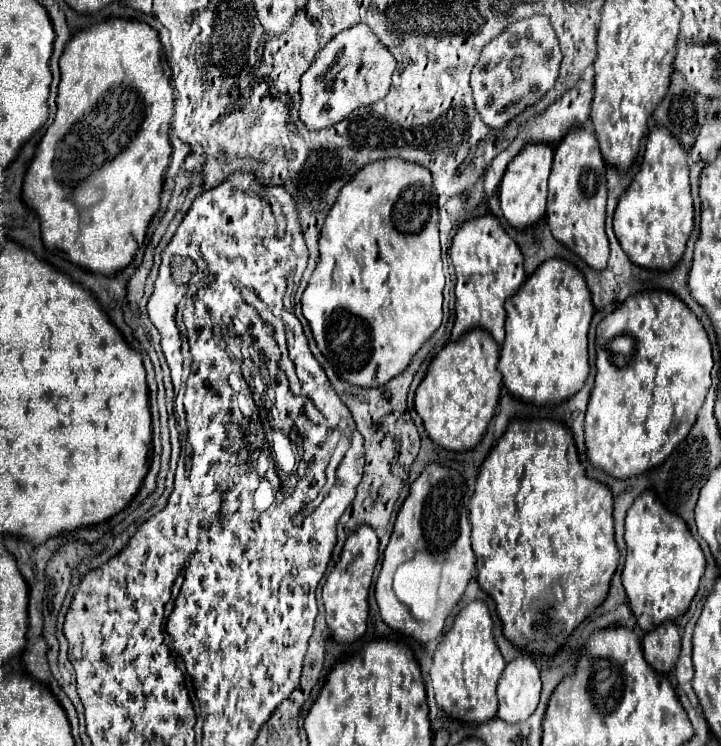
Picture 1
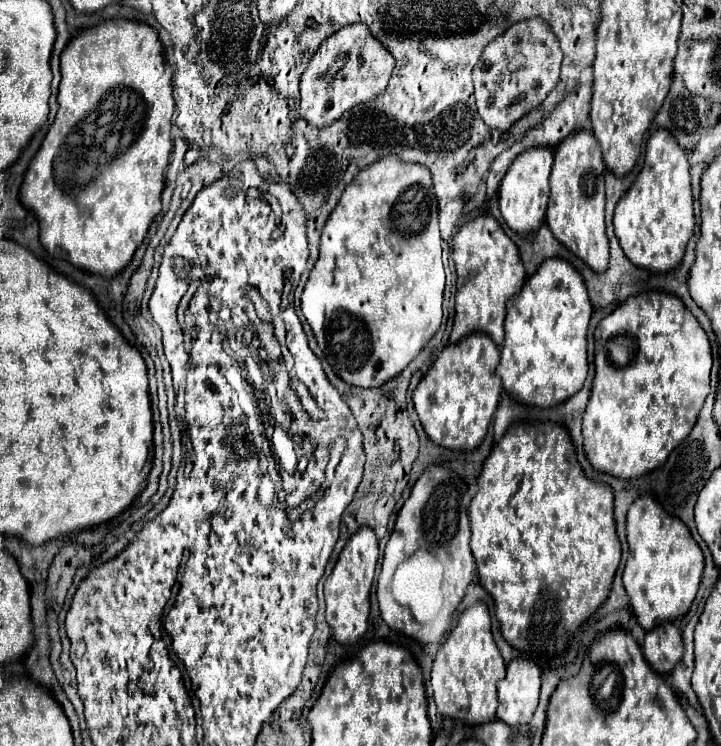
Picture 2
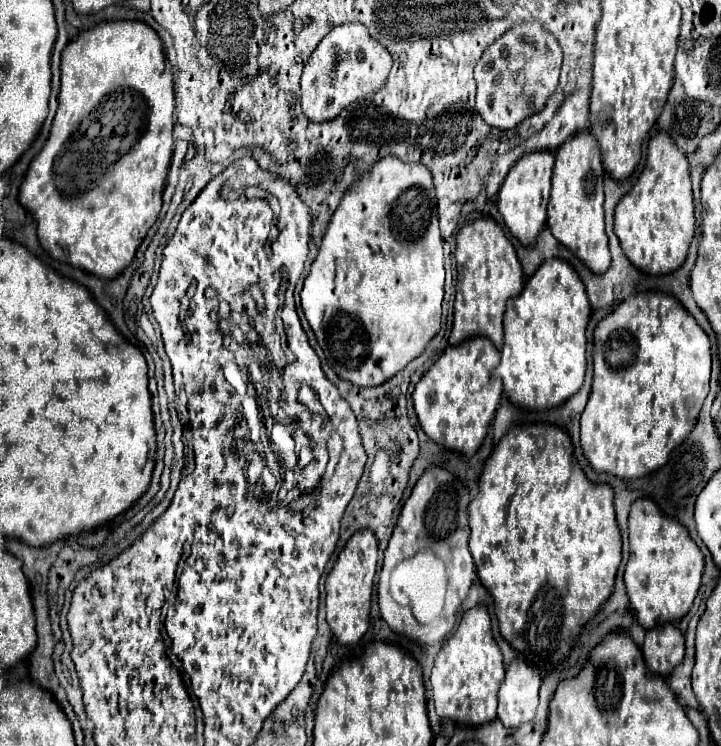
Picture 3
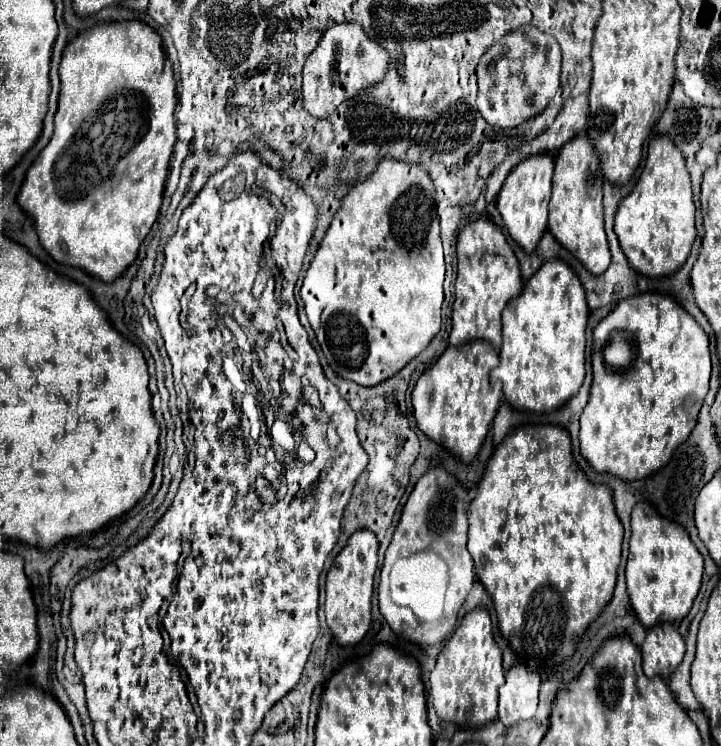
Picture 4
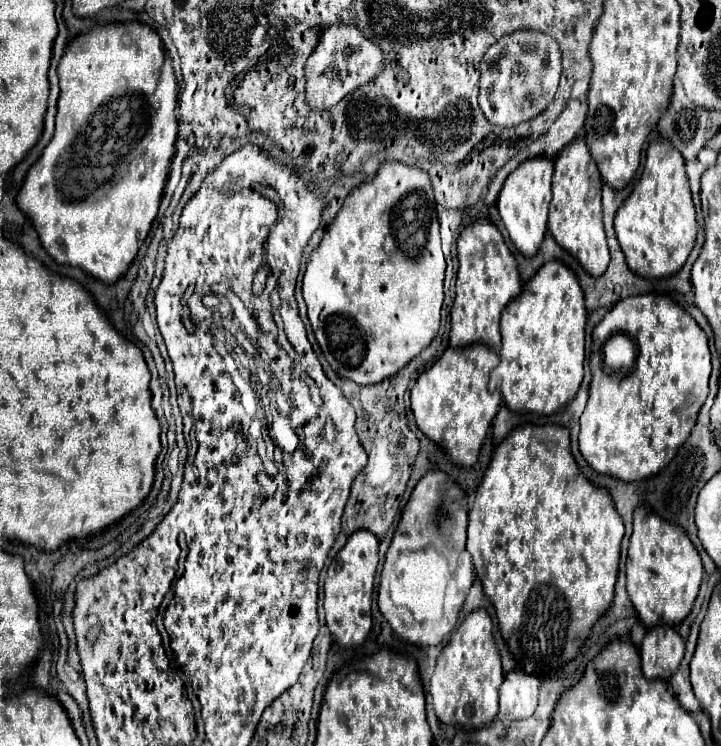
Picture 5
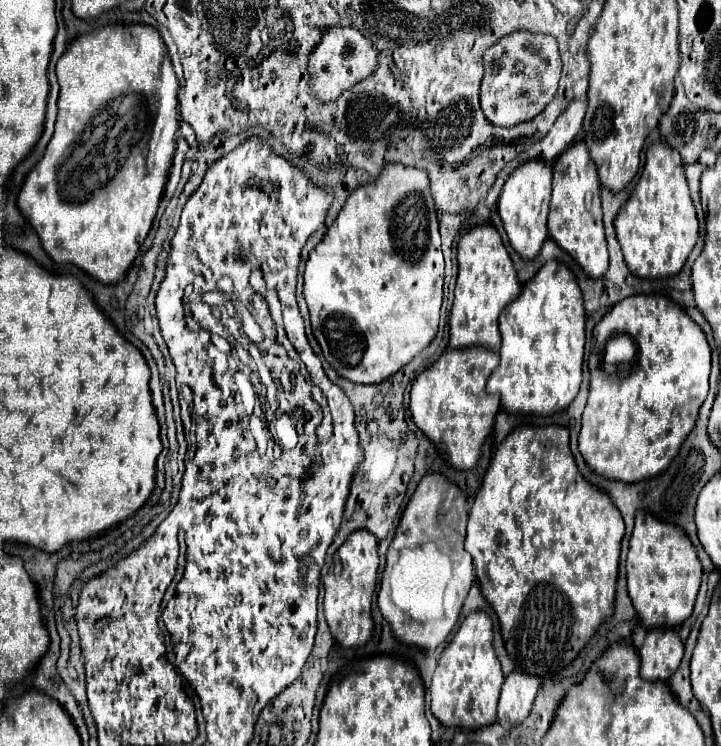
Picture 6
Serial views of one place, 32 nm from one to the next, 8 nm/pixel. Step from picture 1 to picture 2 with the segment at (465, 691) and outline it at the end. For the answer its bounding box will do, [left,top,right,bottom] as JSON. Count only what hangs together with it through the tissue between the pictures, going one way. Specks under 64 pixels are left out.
[430,602,506,724]

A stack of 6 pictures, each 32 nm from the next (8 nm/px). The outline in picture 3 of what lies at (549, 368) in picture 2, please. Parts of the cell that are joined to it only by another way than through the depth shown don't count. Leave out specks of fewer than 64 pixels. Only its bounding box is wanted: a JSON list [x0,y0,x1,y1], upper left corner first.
[494,260,590,408]

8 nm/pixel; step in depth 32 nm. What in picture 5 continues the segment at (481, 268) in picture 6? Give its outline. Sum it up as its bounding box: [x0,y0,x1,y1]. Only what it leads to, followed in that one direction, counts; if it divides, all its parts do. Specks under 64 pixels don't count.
[450,220,522,352]

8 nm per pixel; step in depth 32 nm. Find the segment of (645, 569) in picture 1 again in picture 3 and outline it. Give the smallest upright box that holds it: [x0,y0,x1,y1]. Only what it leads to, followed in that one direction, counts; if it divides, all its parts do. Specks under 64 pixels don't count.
[624,498,704,630]

